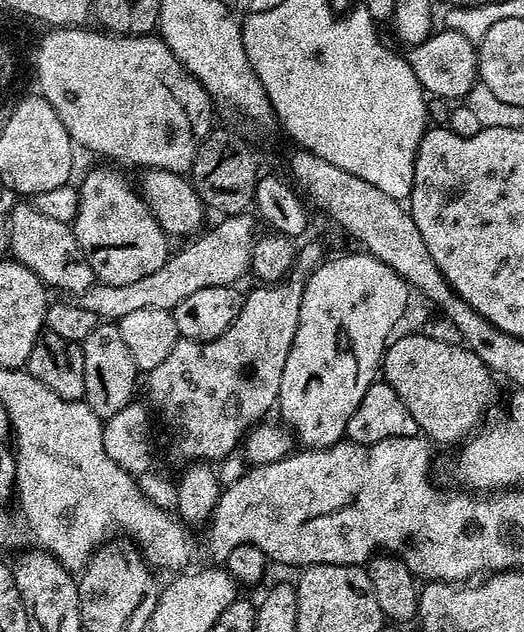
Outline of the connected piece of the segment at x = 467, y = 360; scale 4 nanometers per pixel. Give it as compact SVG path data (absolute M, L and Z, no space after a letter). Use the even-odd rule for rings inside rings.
M422 334L395 338L388 343L381 376L397 390L397 398L413 414L420 433L436 445L466 441L484 423L483 415L495 396L493 373L475 352L463 344L437 342Z

